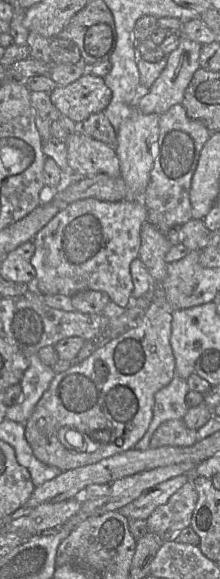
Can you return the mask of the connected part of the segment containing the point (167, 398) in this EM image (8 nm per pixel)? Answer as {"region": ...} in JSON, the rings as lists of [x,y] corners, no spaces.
{"region":[[[175,376],[172,381],[155,394],[153,418],[145,435],[133,449],[145,451],[150,449],[150,440],[156,429],[168,420],[183,420],[188,407],[185,397],[189,392],[187,381]]]}

